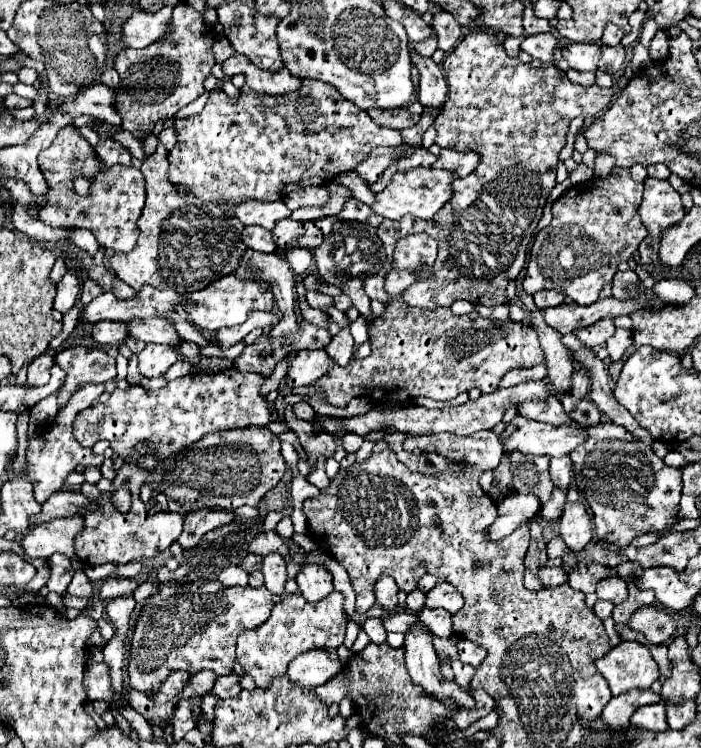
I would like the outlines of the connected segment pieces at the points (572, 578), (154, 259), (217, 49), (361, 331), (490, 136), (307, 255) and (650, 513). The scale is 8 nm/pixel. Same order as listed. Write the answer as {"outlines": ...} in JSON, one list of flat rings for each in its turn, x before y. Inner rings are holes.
{"outlines":[[[563,565,563,569,567,573,567,583,571,585,571,589,583,593,595,593,597,583,611,575,611,571,603,565,575,565,575,567]],[[157,145,157,151,147,157,147,161,143,161,141,171,147,181,147,203,137,221,139,241,133,251,115,253,111,257,111,269,115,271,115,275,127,285,131,285,135,291,141,291,143,285,151,285,155,289,175,289,177,293,185,295,201,291,219,277,233,273,243,249,247,249,241,241,241,221,237,217,231,217,231,213,223,213,215,203,203,203,195,197,179,197,179,193,175,193,175,185,169,181,167,151,161,145]],[[219,37,213,45,213,53,215,53,215,61,223,63,227,57,231,57,235,53,235,49,231,47,231,43,225,37]],[[363,315,351,323,351,335,355,339,355,351,353,351,353,359,355,359,355,353,357,353,357,347,365,341,369,341,369,333,367,333,367,323,363,319]],[[469,31,463,41,447,55,443,61,443,71,447,77,447,101,441,107,435,127,437,127,437,145,457,151,477,151,481,155,479,167,467,177,455,181,455,197,433,219,405,219,391,221,383,219,377,227,377,235,385,245,385,253,393,255,395,243,413,233,427,233,439,243,439,255,435,261,435,275,425,281,413,283,401,293,401,299,419,309,441,309,451,307,457,299,465,299,473,305,495,307,507,303,505,289,511,281,517,281,525,261,527,247,533,239,539,219,543,217,543,207,555,183,555,167,561,149,567,143,569,123,575,117,599,117,613,101,613,89,599,85,581,87,571,83,563,71,551,63,531,61,523,63,505,53,502,44,495,39,493,31]],[[295,247,285,252,285,257,289,261,291,268,297,273,306,273,306,268,311,265,312,254,308,249]],[[601,421,599,425,587,427,587,439,583,445,569,453,573,461,573,479,577,491,585,497,587,505,593,511,593,523,597,537,607,537,607,543,615,543,619,547,629,545,629,541,647,531,663,531,677,521,679,497,681,497,681,471,677,467,667,467,651,449,651,445,637,439,625,427]]]}

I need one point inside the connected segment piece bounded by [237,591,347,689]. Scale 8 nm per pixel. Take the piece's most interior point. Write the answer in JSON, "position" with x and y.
{"position":[295,626]}

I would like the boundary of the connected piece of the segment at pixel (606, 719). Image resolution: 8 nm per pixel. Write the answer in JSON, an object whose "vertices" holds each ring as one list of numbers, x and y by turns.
{"vertices":[[649,689,611,697,611,701,605,705,605,709,601,713,601,721,613,731,625,729,629,725,629,719,635,709,649,705,649,703,659,703,659,701,661,701,661,697]]}

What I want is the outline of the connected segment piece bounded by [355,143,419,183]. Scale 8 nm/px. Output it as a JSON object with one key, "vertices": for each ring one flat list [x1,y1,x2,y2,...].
{"vertices":[[401,143,399,147,379,147,379,149,373,149,373,151,369,153,369,157,367,157,361,165,355,167,355,171,359,171,359,175,361,175,365,181,375,183,375,181,381,179,383,171,385,171,389,165,397,163,401,157,413,153,415,149,419,149,419,147,413,147,413,145,407,145,407,143]]}

